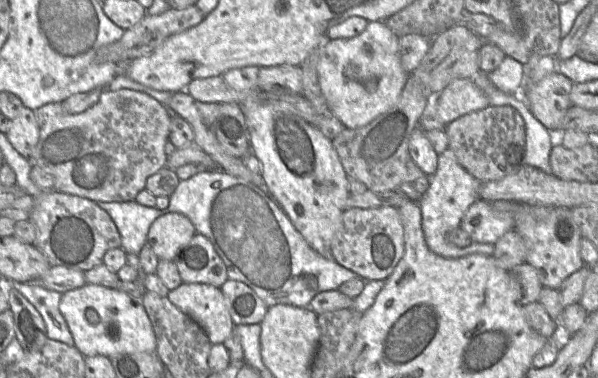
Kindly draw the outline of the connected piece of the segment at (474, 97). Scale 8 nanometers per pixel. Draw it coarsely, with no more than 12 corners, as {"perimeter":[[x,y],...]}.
{"perimeter":[[472,79],[452,80],[435,98],[445,126],[485,109]]}

